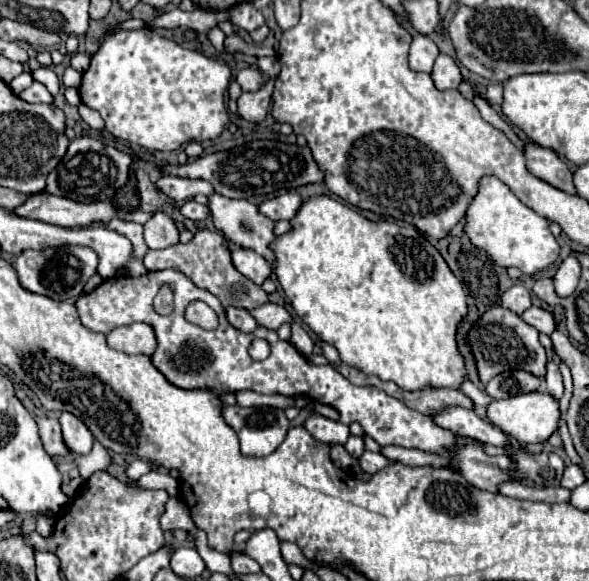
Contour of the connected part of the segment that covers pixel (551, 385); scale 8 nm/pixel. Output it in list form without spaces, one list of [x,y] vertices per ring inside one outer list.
[[[554,361],[548,363],[548,371],[546,371],[546,391],[548,391],[552,397],[556,397],[556,399],[560,399],[562,393],[564,393],[562,375],[560,375],[558,365],[556,365]]]

